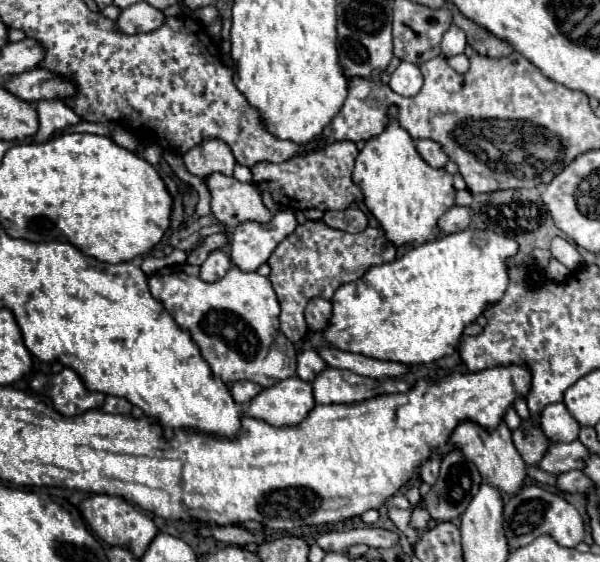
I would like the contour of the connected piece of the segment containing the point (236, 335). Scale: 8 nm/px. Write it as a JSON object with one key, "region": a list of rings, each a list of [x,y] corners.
{"region":[[[183,263],[153,273],[149,287],[151,295],[163,303],[173,319],[177,315],[179,329],[193,337],[211,371],[223,383],[253,381],[271,387],[295,375],[297,349],[279,331],[279,303],[267,277],[231,267],[221,281],[207,283],[199,277],[197,265]]]}

